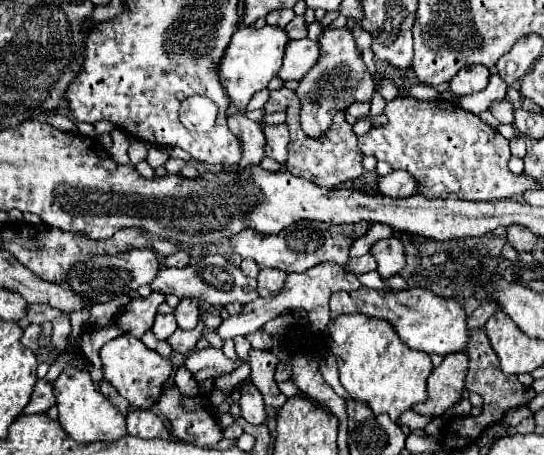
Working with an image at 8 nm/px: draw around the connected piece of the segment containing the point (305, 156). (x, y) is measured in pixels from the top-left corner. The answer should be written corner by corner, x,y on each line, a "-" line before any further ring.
277,89
271,91
269,101
265,103
263,111
265,113
285,113
287,115
287,127
291,133
291,141
289,141
289,159
287,159
287,169
297,175
303,177
311,183
317,183
321,187
335,187
341,181
347,179
355,179
359,175
365,173
363,165
361,165
361,151
357,149
357,135
353,133
351,125
345,121
345,111
335,115
333,125
323,133
321,139
317,137
309,137
305,135
305,131
301,129
299,123
299,97
291,91
291,89

